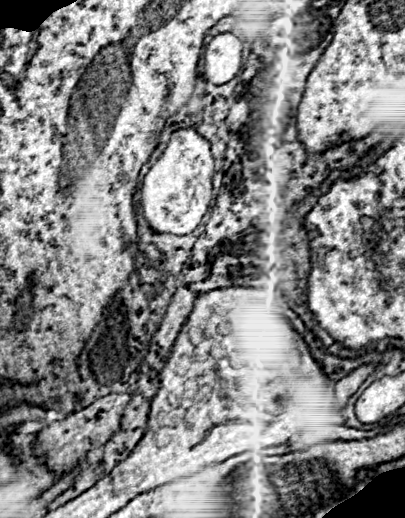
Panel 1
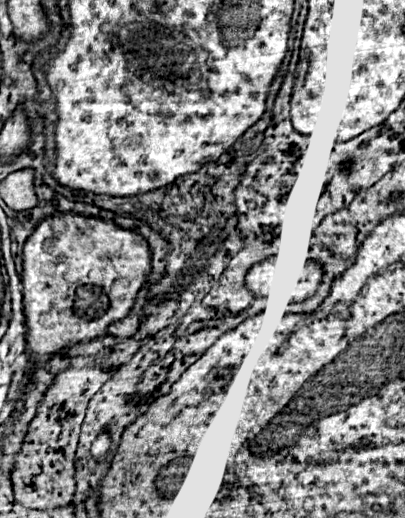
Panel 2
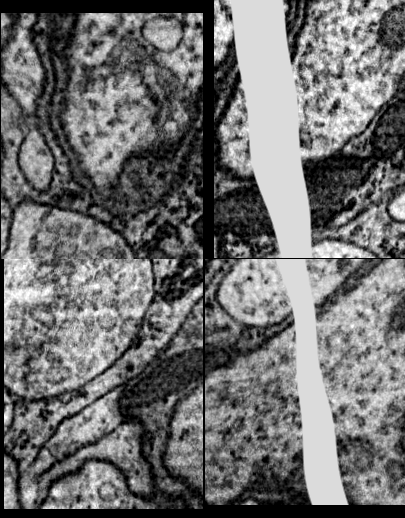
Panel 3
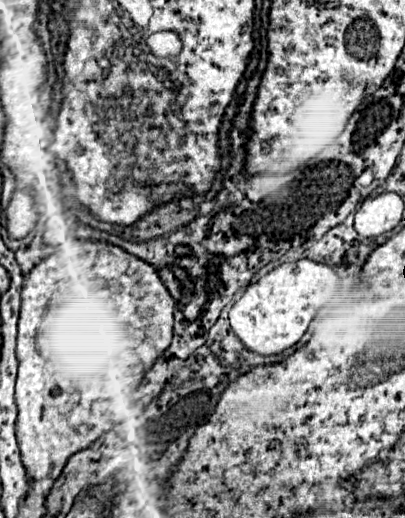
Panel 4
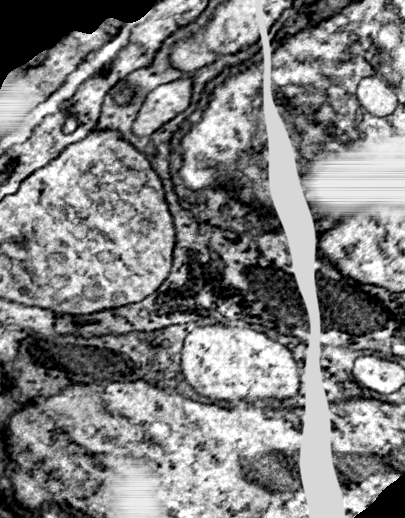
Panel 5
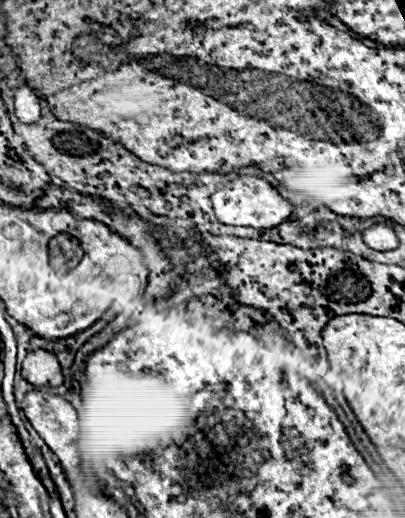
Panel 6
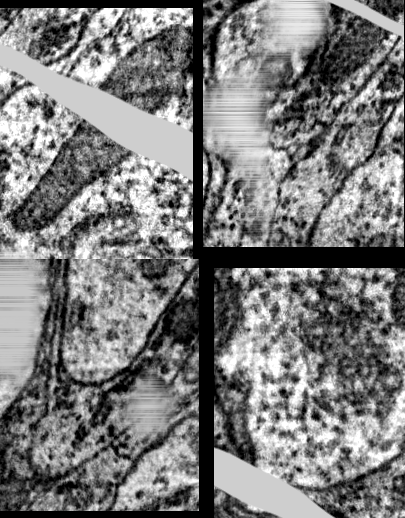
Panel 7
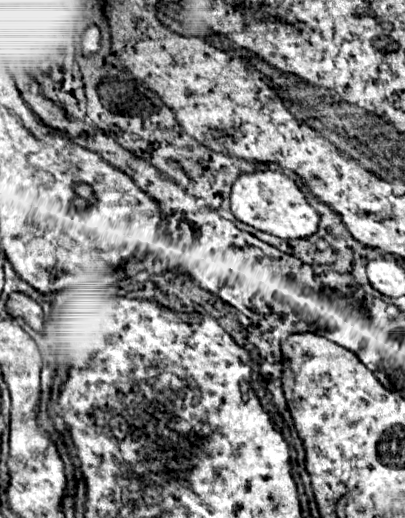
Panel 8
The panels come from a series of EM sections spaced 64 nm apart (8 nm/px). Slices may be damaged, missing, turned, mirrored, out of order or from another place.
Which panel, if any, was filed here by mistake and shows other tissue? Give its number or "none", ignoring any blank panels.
none

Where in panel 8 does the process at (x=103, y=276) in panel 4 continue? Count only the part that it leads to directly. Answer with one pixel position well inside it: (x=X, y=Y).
(x=54, y=244)

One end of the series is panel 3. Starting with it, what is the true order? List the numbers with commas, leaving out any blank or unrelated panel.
3, 5, 4, 1, 8, 6, 2, 7

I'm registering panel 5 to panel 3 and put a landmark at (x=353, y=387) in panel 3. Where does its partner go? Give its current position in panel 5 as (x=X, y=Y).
(x=193, y=484)

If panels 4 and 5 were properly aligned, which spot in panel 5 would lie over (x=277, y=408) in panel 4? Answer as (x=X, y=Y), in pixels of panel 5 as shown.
(x=155, y=426)

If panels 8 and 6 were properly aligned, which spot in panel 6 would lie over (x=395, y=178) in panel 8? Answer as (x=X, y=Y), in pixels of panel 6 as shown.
(x=358, y=139)

